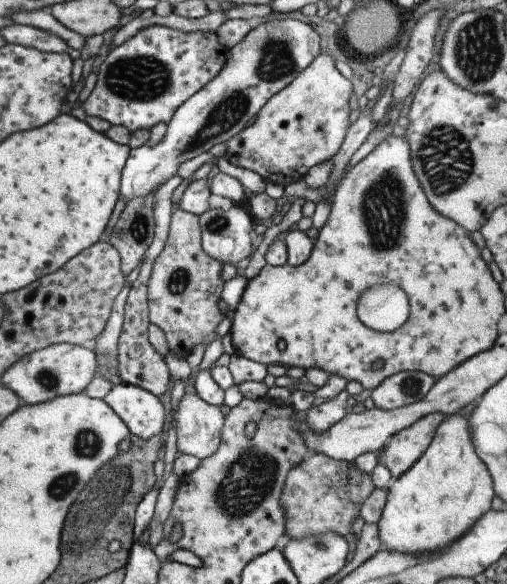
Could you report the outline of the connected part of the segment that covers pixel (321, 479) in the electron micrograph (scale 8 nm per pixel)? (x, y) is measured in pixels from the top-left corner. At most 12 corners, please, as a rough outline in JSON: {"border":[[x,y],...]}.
{"border":[[311,453],[287,473],[286,537],[351,533],[371,476]]}

